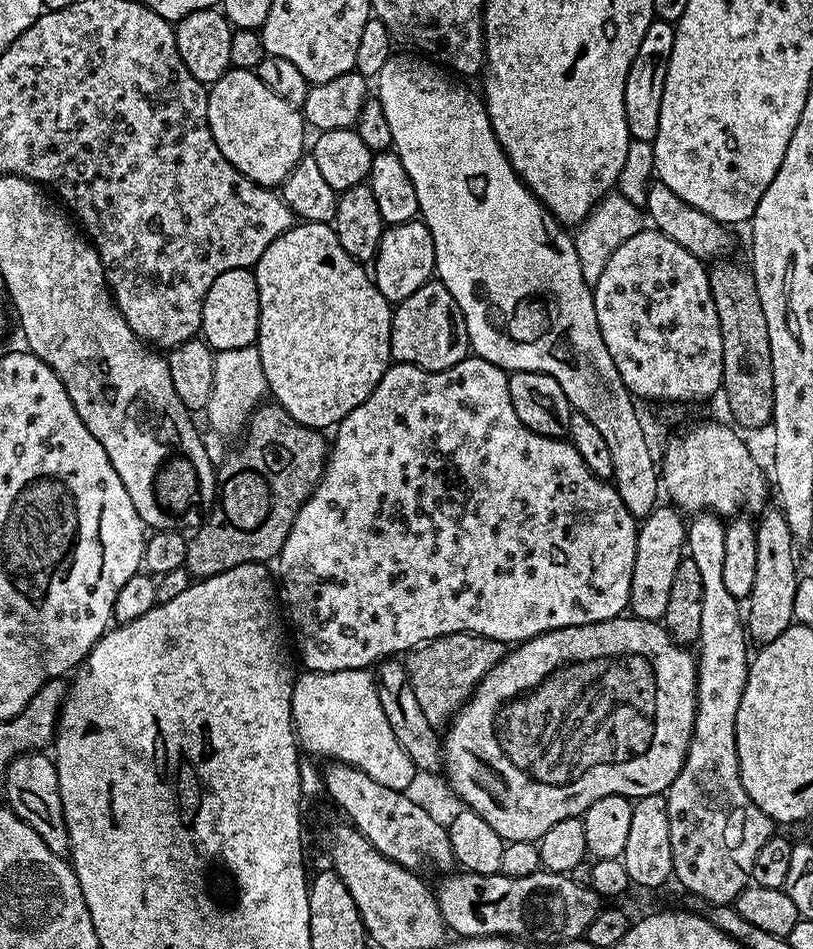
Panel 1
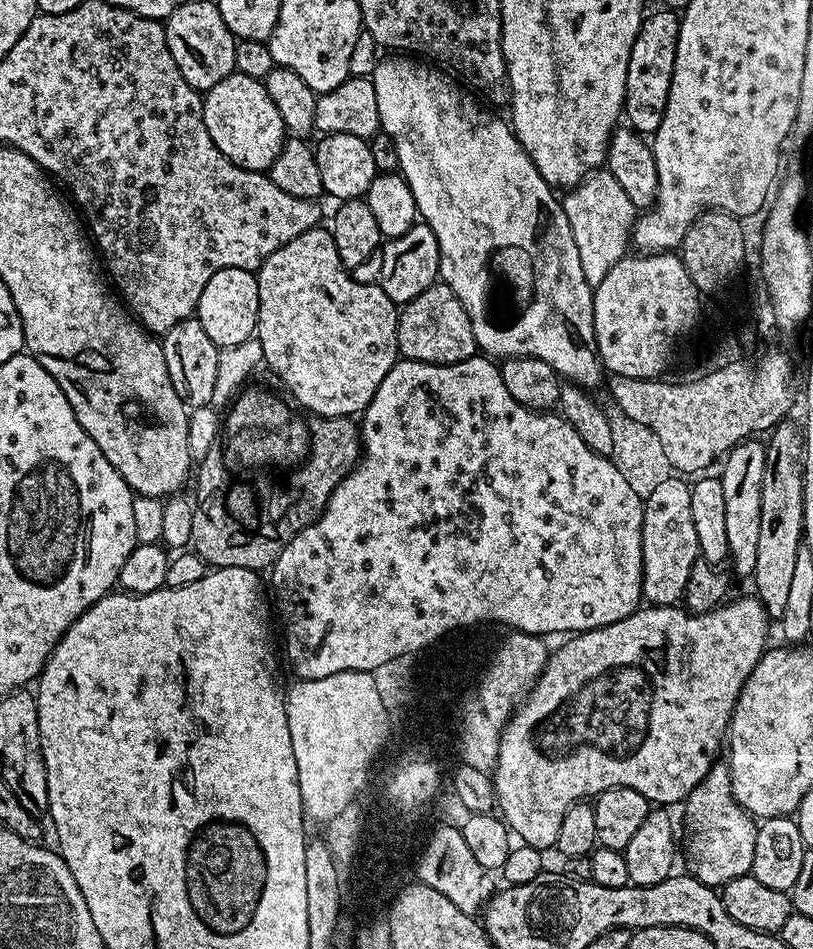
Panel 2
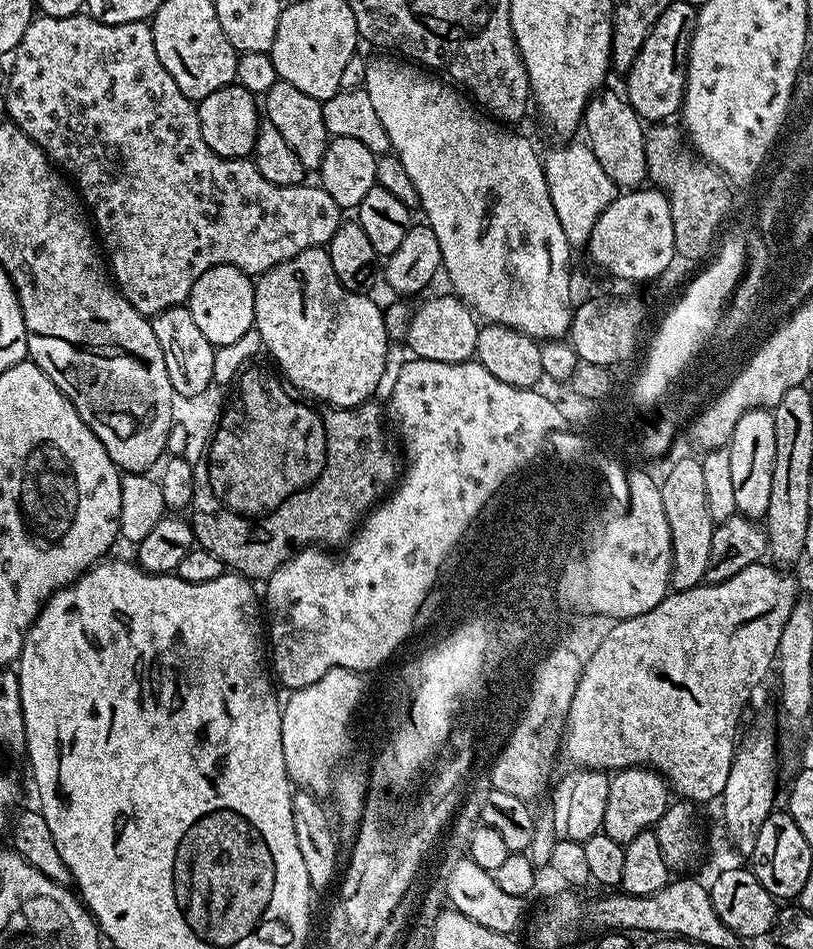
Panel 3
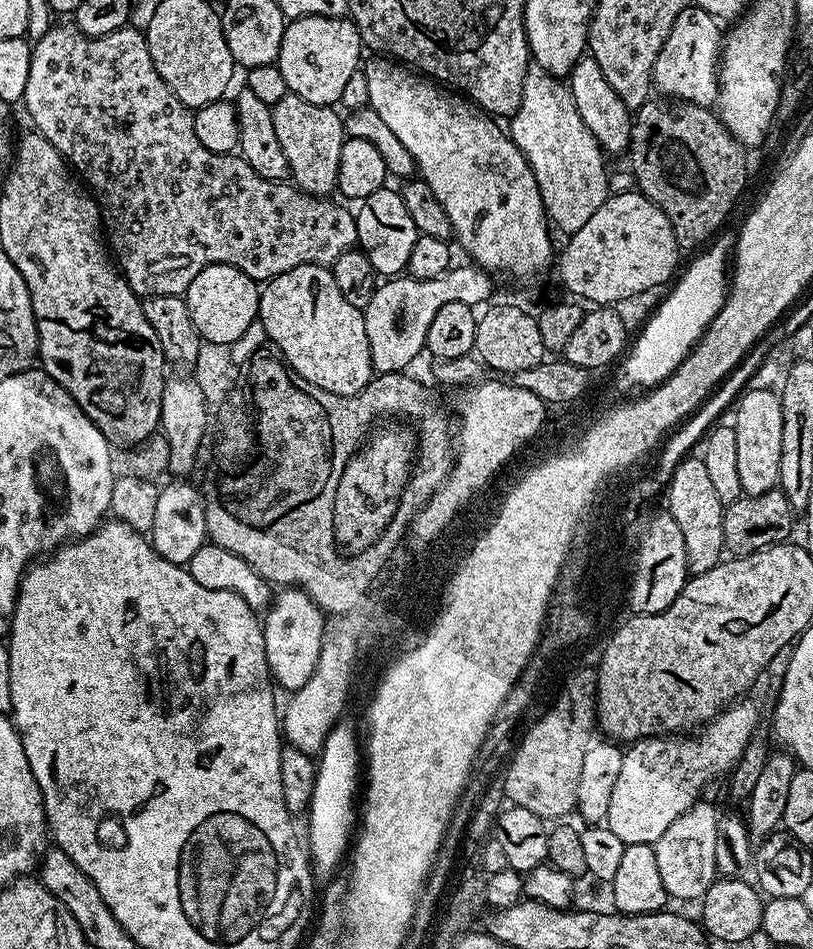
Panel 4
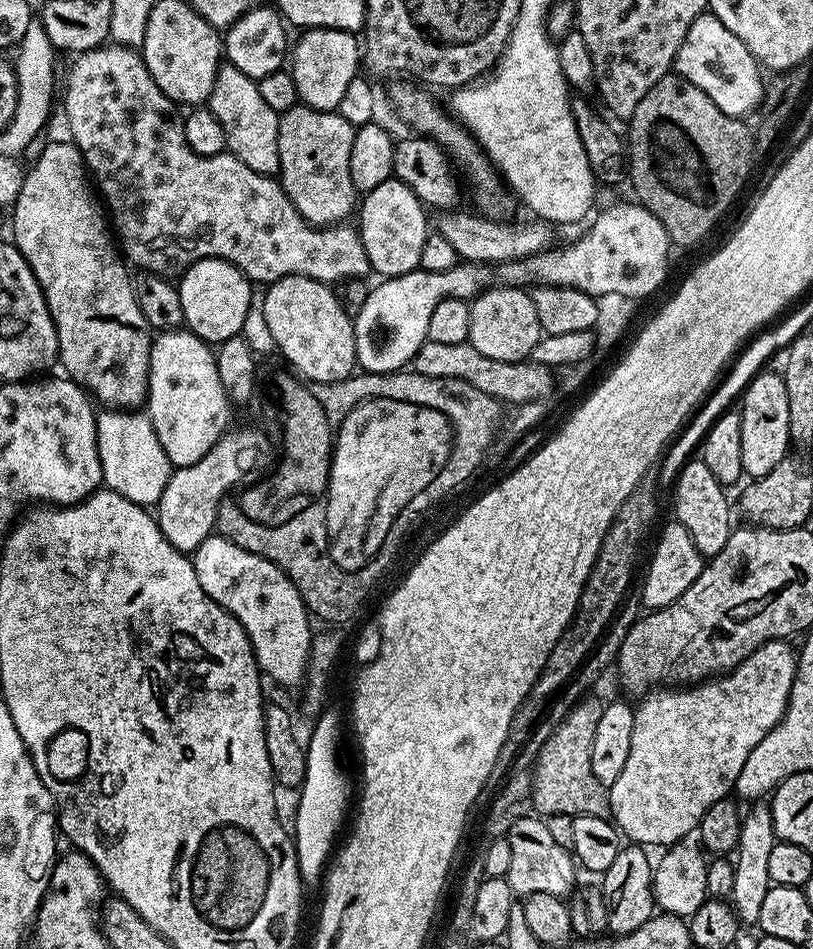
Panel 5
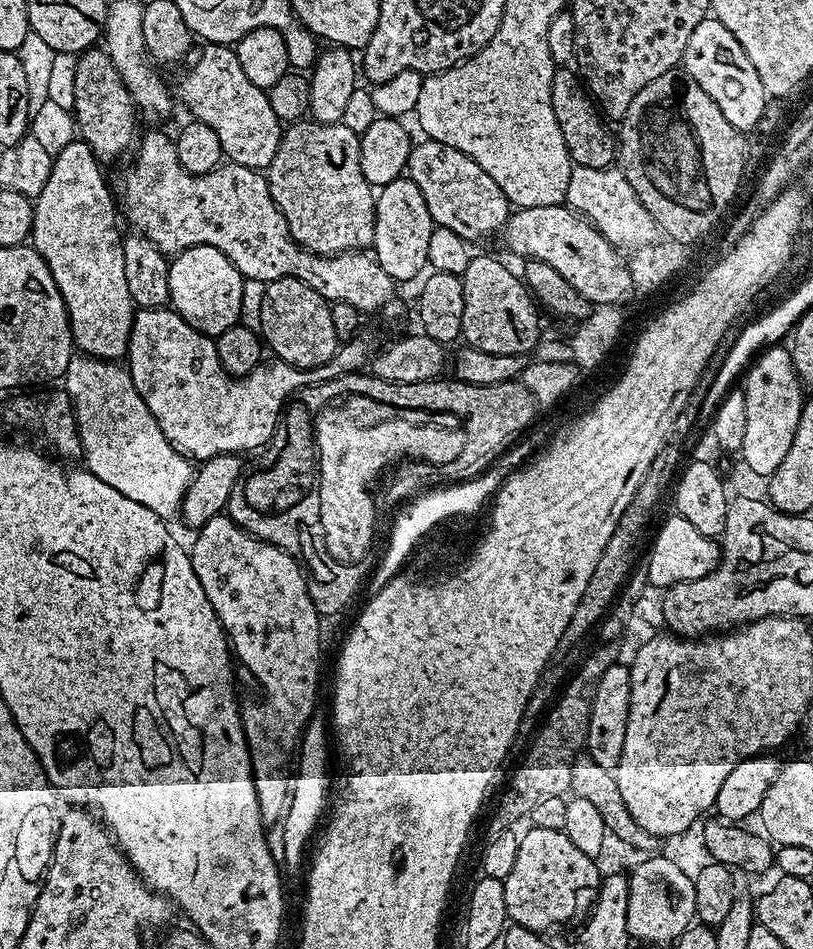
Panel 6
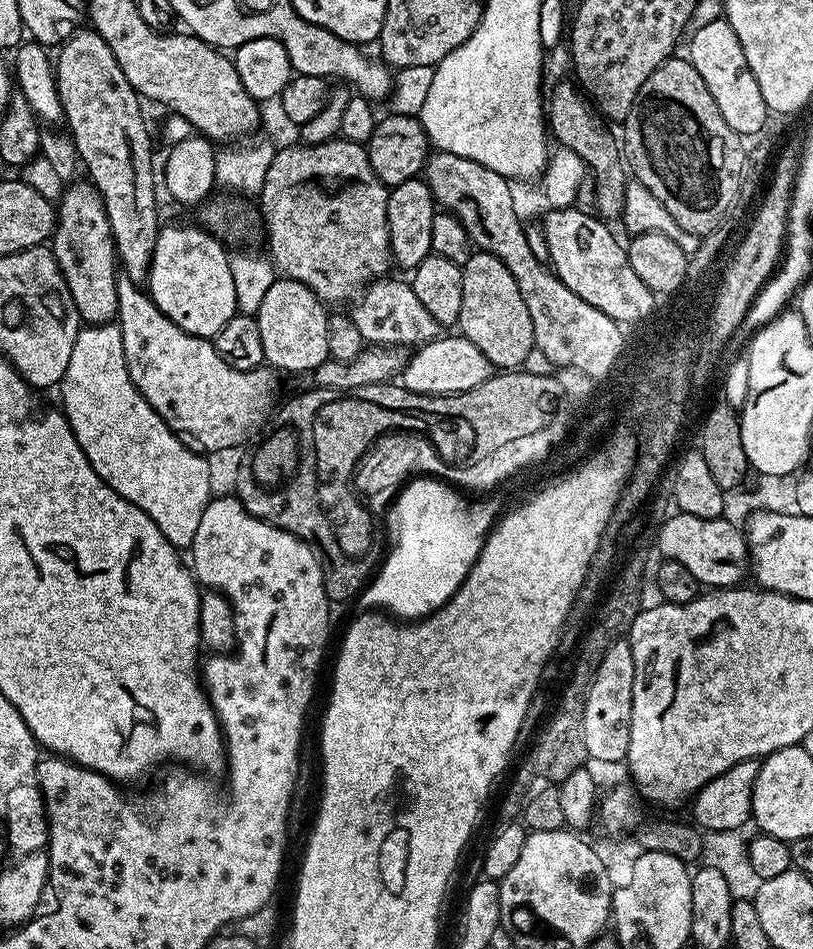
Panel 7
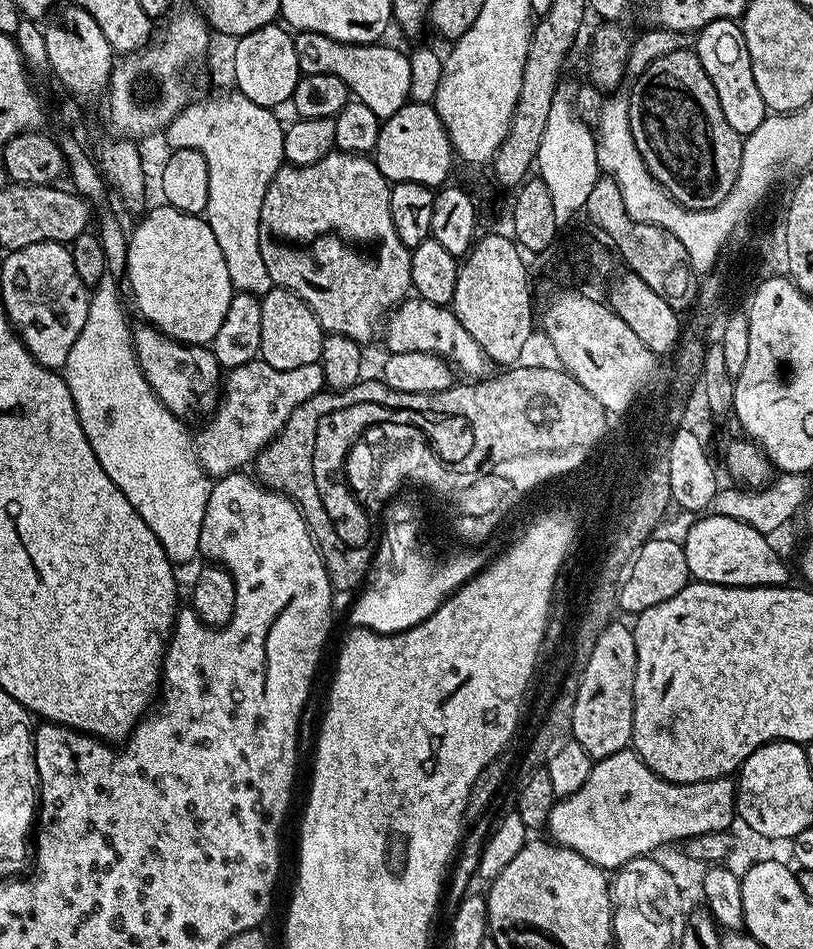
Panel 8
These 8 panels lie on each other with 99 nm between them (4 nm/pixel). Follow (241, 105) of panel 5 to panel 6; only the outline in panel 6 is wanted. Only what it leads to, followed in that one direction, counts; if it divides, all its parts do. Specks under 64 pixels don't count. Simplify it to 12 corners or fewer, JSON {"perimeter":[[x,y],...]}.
{"perimeter":[[205,43],[184,103],[231,163],[267,170],[282,121],[235,47]]}

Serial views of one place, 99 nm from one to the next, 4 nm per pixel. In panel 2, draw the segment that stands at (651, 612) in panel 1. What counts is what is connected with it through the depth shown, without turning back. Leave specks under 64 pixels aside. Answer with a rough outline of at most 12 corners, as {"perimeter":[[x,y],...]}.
{"perimeter":[[687,479],[644,500],[649,605],[679,605],[701,559]]}

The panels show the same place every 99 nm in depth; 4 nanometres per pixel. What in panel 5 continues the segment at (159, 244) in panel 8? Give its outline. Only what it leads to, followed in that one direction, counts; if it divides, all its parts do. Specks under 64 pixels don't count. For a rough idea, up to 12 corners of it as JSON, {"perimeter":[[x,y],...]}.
{"perimeter":[[229,260],[178,280],[184,324],[218,346],[243,333],[254,284]]}

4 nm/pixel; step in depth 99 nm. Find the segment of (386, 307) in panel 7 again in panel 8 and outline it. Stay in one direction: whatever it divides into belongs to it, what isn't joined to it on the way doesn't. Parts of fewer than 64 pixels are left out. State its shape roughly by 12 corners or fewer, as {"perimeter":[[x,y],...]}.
{"perimeter":[[405,298],[388,313],[389,353],[434,354],[465,377],[490,361],[451,307]]}

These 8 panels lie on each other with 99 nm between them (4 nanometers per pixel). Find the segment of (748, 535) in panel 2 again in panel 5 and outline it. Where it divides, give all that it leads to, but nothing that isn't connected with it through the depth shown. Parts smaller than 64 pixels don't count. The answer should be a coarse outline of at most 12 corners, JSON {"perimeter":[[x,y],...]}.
{"perimeter":[[779,371],[742,392],[744,476],[770,474],[790,452]]}

